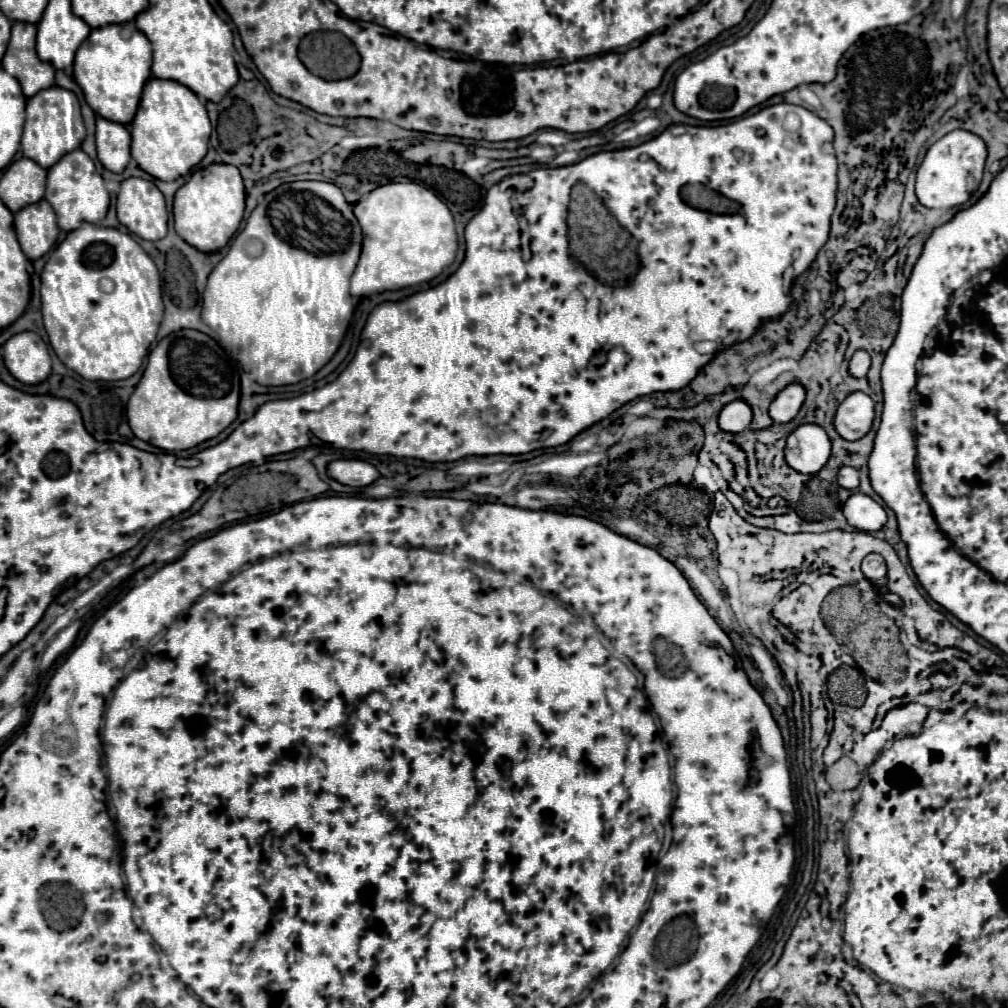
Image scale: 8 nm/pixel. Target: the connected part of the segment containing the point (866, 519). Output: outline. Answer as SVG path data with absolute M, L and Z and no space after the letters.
M861 492L849 496L849 500L843 506L843 514L855 530L863 532L875 532L887 524L885 508L879 502L875 502L871 496Z

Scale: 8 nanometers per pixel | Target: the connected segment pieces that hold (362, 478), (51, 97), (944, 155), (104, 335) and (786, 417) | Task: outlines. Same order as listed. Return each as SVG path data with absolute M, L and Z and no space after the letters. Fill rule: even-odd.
M333 460L327 474L347 486L369 486L379 476L377 468L363 460Z
M51 86L27 100L25 126L21 136L21 152L25 158L35 160L43 168L53 166L69 148L79 148L85 138L85 128L79 118L77 96L65 88Z
M953 130L937 140L925 154L919 170L917 170L917 198L925 208L953 208L965 204L969 196L977 190L983 168L985 168L985 142L967 130Z
M83 222L77 230L69 232L47 258L41 272L41 314L51 348L69 370L77 372L85 380L129 378L141 368L149 346L157 338L157 328L163 318L161 278L157 266L127 232ZM101 278L111 278L115 282L115 290L111 294L99 290Z
M791 382L771 402L769 416L773 418L773 422L779 422L779 424L789 422L799 412L803 400L805 400L805 388L799 382Z

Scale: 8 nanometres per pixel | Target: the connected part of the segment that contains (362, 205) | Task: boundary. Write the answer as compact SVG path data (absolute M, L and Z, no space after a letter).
M417 182L377 186L365 200L353 204L353 212L363 228L361 258L351 276L353 296L427 282L455 260L457 234L451 210L435 192Z

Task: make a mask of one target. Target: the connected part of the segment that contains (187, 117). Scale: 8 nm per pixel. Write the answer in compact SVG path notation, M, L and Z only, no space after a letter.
M151 78L141 96L139 110L129 124L131 128L131 156L141 170L159 180L175 180L197 166L209 148L211 122L205 106L187 86L175 80Z

